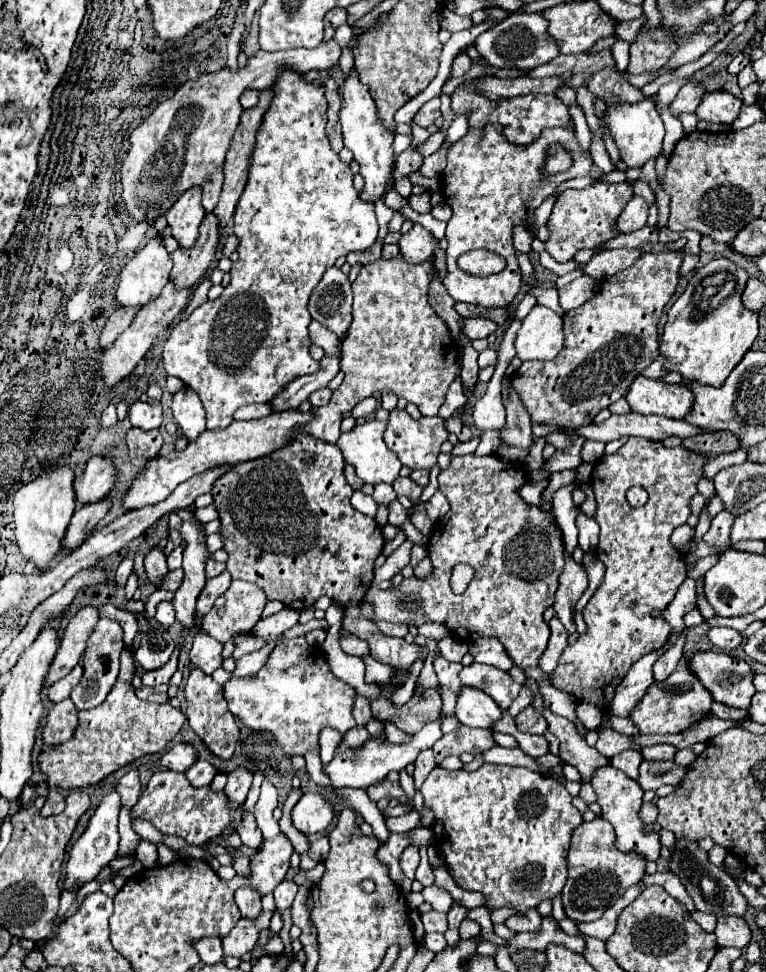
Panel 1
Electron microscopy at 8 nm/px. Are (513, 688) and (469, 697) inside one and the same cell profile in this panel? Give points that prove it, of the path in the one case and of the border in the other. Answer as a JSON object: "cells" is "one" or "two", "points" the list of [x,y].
{"cells":"two","points":[[462,684],[483,690],[485,694],[488,694],[497,702],[502,711]]}

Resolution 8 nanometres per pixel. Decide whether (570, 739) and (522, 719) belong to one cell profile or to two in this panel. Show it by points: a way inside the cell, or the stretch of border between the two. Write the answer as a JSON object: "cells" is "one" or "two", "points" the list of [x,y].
{"cells":"two","points":[[531,705],[535,710],[537,710],[538,713],[541,713],[546,718],[546,721],[548,722],[548,729]]}

